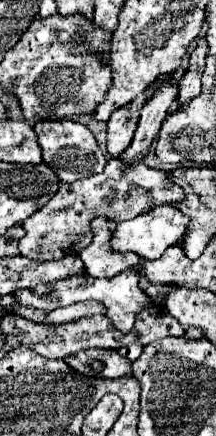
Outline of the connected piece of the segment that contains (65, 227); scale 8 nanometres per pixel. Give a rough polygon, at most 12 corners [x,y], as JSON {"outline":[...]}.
{"outline":[[110,159],[22,223],[20,255],[78,255],[90,221],[182,199],[168,171]]}

